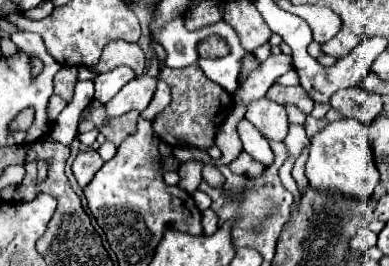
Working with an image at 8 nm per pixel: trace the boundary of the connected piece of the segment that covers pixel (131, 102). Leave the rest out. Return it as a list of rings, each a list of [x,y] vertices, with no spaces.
[[[150,60],[150,68],[146,74],[142,76],[136,76],[134,80],[130,80],[108,104],[106,104],[107,118],[106,122],[112,117],[120,116],[120,114],[126,114],[130,110],[138,110],[142,112],[150,100],[152,100],[152,94],[156,90],[156,80],[158,80],[158,62],[156,60]]]

